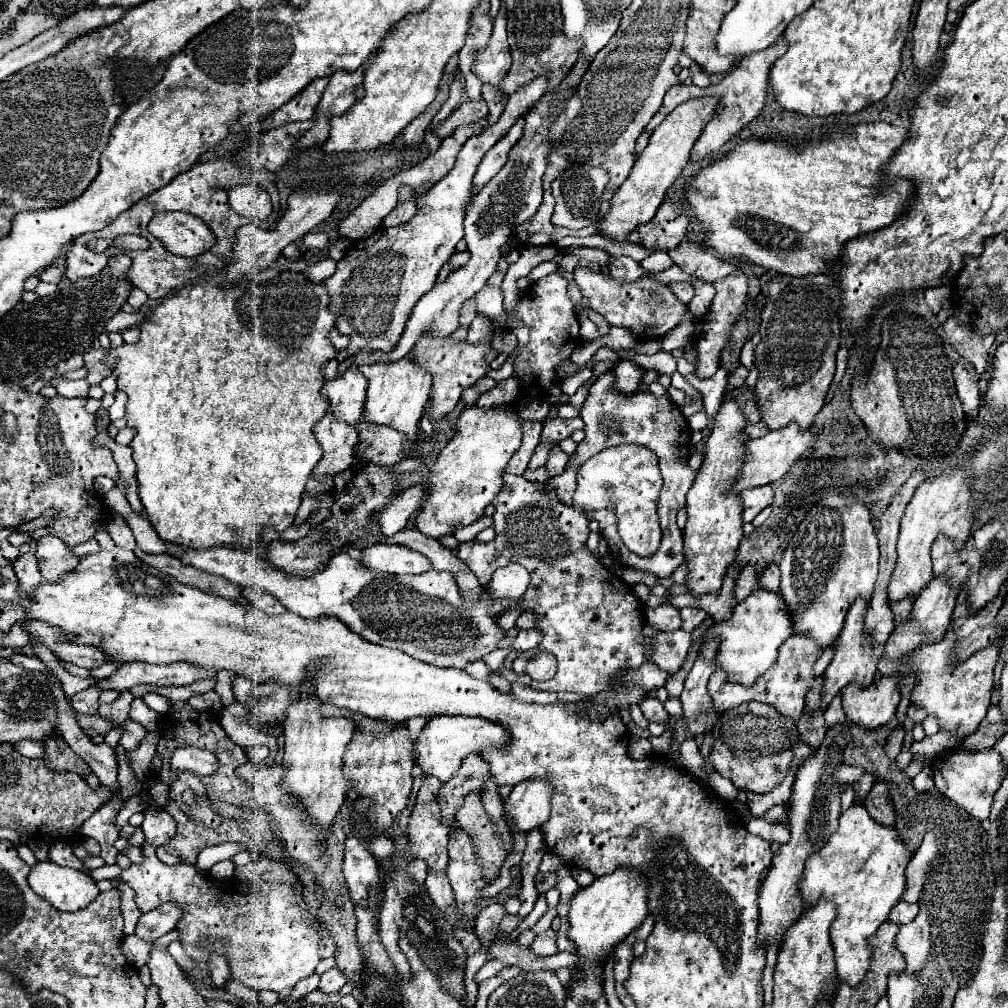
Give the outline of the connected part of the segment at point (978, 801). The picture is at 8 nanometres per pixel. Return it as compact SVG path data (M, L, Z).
M992 747L984 751L966 751L966 749L948 749L940 753L932 763L932 777L936 783L936 789L952 799L958 807L968 811L972 817L984 821L990 817L992 809L992 797L998 791L1002 779L1004 779L1004 765L1002 755Z

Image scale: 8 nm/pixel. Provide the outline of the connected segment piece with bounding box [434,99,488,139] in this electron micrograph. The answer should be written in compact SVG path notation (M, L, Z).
M482 99L482 101L466 101L466 103L462 103L444 123L440 123L436 129L434 129L434 133L438 135L438 137L442 137L442 139L446 139L448 135L452 135L452 131L456 129L456 127L460 127L460 125L466 125L466 123L472 123L472 121L476 121L476 119L482 119L484 115L488 115L488 107L486 107L486 101Z

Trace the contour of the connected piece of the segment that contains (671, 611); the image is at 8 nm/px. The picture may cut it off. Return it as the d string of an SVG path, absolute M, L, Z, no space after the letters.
M658 605L656 609L646 609L646 623L660 633L674 633L680 629L680 611L674 605Z

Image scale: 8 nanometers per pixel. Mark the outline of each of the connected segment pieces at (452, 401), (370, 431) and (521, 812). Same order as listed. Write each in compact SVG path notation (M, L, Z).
M424 333L424 337L420 337L420 341L416 343L416 349L412 349L412 355L432 375L432 417L438 419L448 415L456 407L466 387L488 375L490 363L498 353L494 351L492 343L486 341L468 343L466 339L432 337L432 333Z
M362 423L360 425L360 439L358 441L364 443L364 453L362 453L362 461L360 463L396 465L396 463L404 461L404 433L400 433L400 431L392 429L392 427Z
M532 779L516 785L508 795L504 807L518 829L530 831L548 821L550 799L552 787L546 781Z

